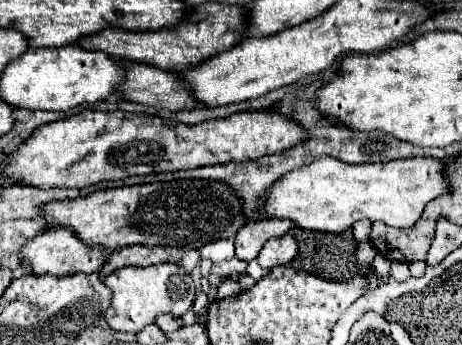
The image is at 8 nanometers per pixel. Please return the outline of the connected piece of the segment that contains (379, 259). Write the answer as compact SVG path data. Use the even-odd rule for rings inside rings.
M377 254L377 256L375 256L375 260L373 260L373 266L375 266L375 270L377 270L377 274L379 274L381 278L387 278L387 276L389 276L391 260L389 260L389 258L385 258L385 256L381 256L381 254Z

